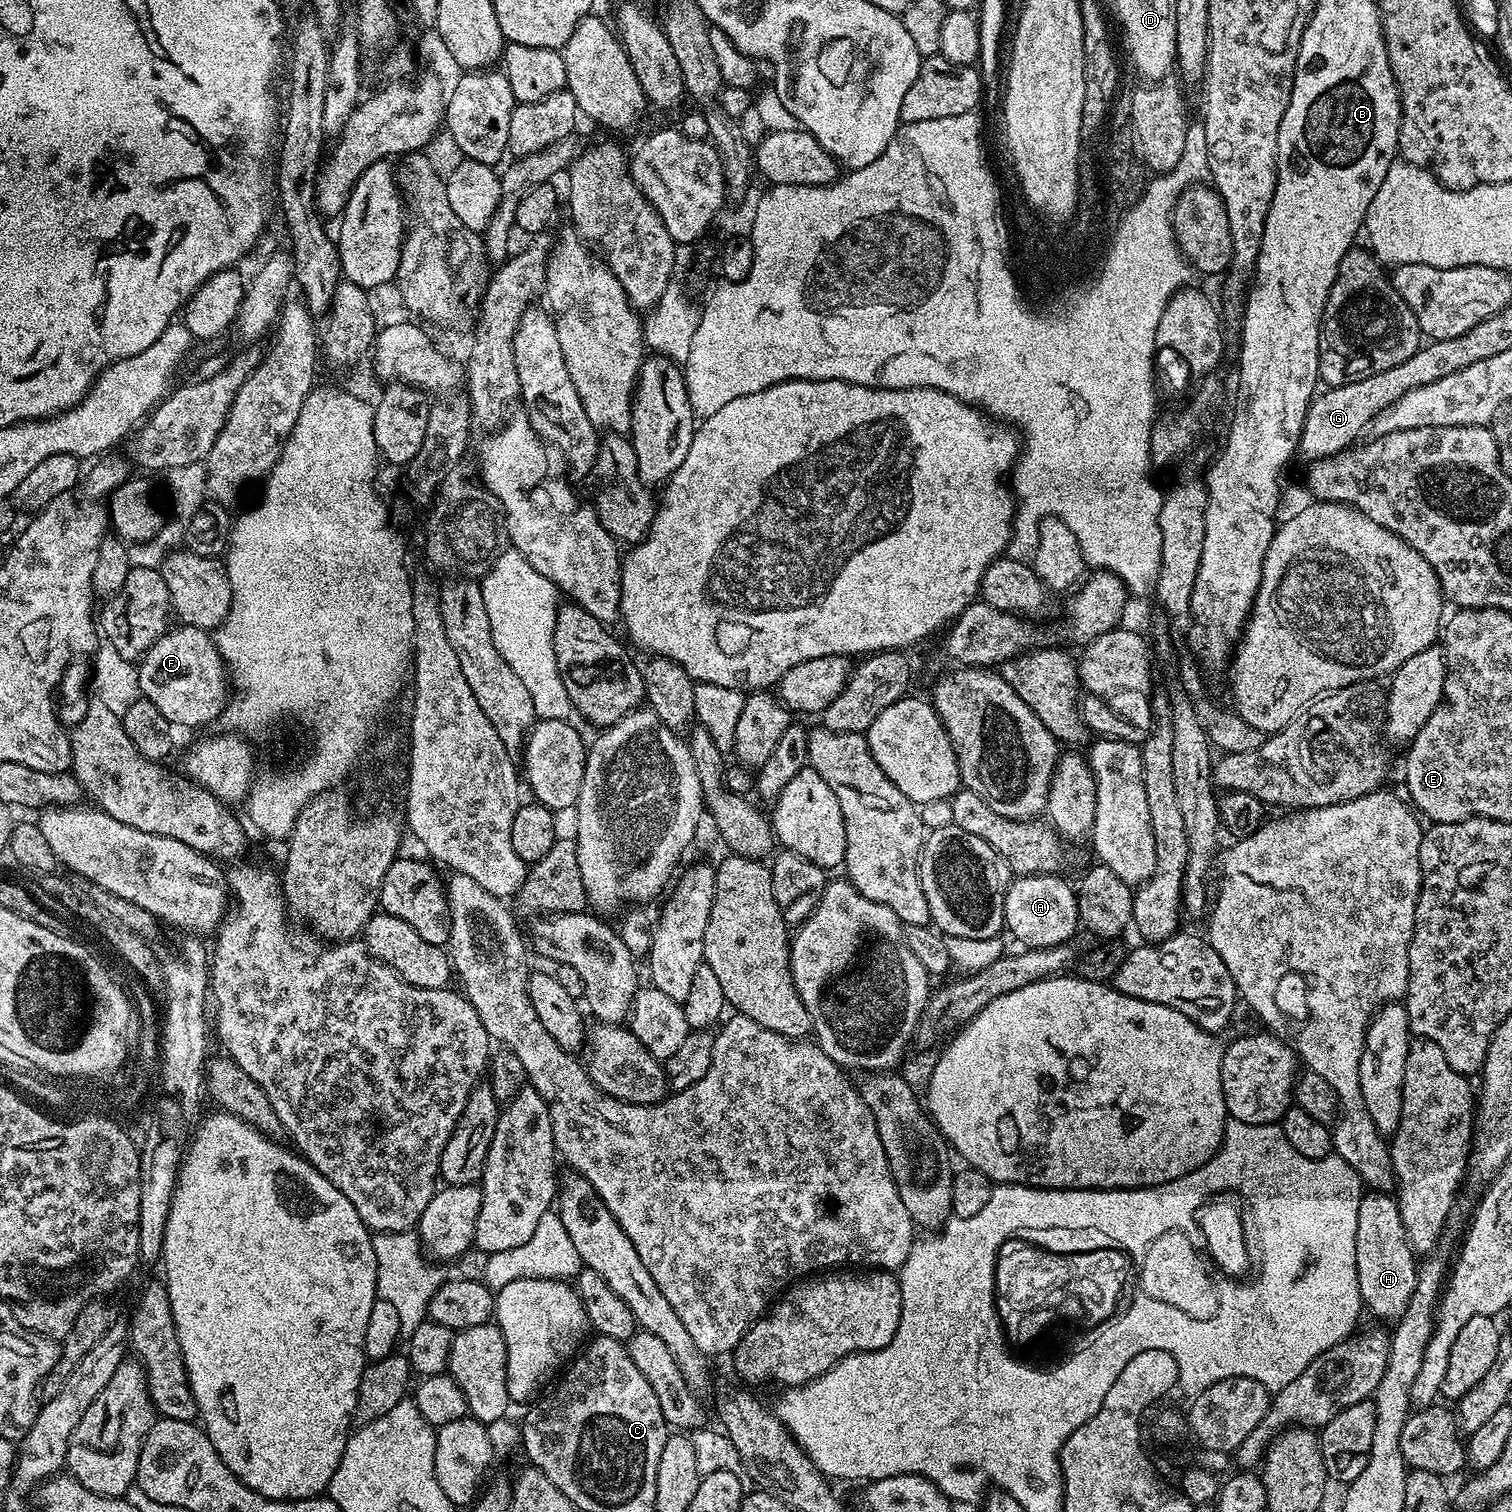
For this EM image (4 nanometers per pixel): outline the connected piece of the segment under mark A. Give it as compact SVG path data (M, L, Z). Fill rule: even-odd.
M1045 874L1042 876L1016 876L1008 886L1006 902L1004 903L1004 927L1014 939L1025 949L1054 947L1069 943L1076 928L1081 927L1080 911L1076 901L1076 888L1068 885L1060 874Z

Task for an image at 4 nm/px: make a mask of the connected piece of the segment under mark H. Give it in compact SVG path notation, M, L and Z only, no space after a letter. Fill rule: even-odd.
M1368 1190L1361 1195L1358 1202L1358 1234L1354 1234L1354 1258L1358 1266L1358 1290L1365 1309L1368 1308L1380 1320L1395 1322L1406 1310L1410 1302L1410 1294L1414 1294L1418 1257L1412 1251L1406 1238L1406 1226L1402 1226L1400 1205L1395 1195L1384 1190Z

